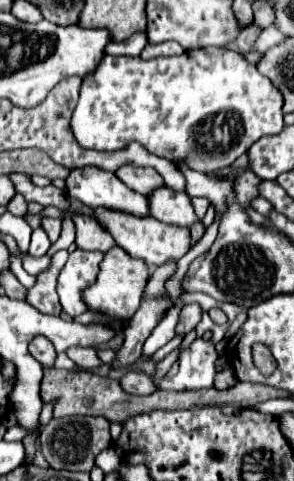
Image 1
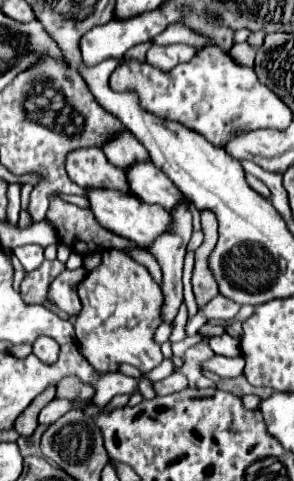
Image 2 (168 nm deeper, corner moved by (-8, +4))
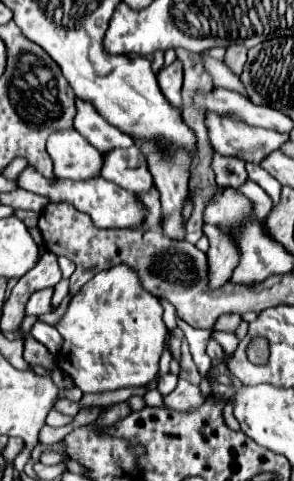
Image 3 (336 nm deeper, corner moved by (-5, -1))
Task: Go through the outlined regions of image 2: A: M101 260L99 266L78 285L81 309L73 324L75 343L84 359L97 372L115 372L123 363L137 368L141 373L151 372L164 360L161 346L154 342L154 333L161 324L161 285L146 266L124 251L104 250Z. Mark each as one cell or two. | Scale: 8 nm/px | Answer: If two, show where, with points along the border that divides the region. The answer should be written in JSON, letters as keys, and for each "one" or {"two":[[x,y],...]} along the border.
{"A":"one"}

